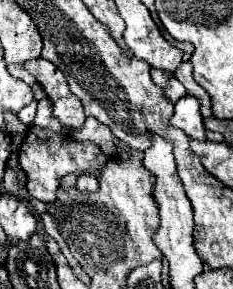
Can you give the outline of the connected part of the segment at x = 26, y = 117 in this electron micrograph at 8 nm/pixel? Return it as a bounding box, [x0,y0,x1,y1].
[18,101,36,125]

